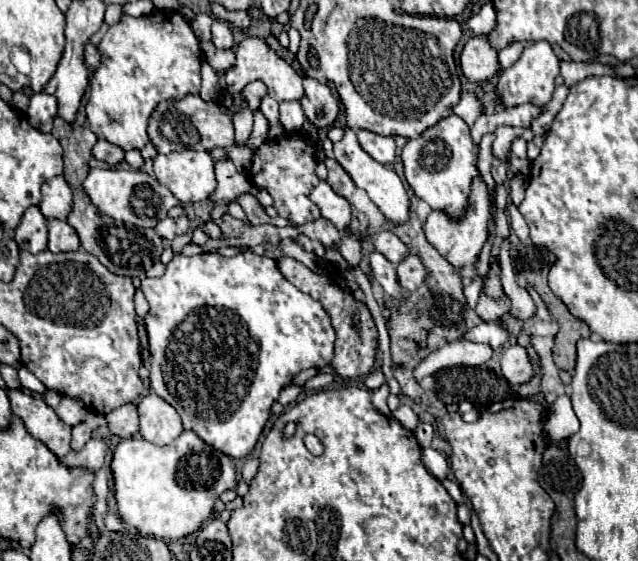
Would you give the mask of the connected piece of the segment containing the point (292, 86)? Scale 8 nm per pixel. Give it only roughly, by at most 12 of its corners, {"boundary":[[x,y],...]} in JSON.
{"boundary":[[260,37],[236,45],[220,79],[236,95],[262,81],[276,101],[304,95],[302,77]]}

